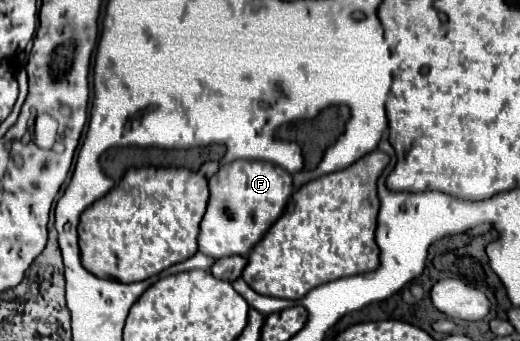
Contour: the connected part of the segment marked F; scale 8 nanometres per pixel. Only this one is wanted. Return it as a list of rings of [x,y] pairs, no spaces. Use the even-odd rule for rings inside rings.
[[[234,160],[230,164],[222,164],[220,170],[210,178],[210,200],[200,222],[198,250],[214,260],[232,254],[246,256],[264,236],[266,228],[280,218],[292,192],[292,176],[284,172],[284,168],[270,162]]]

